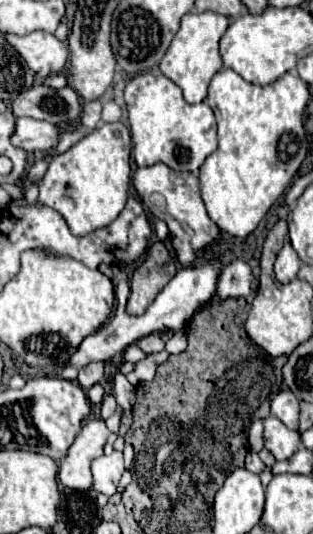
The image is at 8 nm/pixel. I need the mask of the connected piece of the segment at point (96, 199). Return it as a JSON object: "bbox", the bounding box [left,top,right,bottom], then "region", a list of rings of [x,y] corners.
{"bbox":[39,123,131,235],"region":[[[105,123],[77,141],[69,151],[53,157],[47,167],[47,173],[39,181],[39,203],[55,209],[63,215],[73,235],[87,235],[95,229],[107,227],[125,207],[131,181],[131,133],[125,123]]]}

